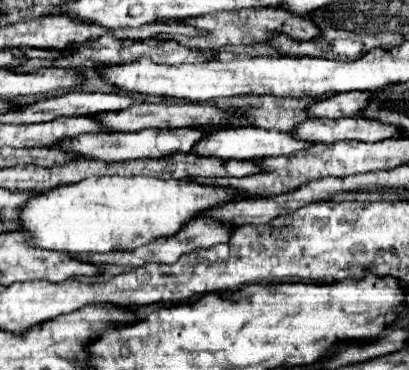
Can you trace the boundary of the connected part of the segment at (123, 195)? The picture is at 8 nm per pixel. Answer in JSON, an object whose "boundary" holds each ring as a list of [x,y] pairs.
{"boundary":[[[100,176],[100,178],[86,178],[78,184],[60,184],[56,188],[50,188],[50,190],[44,190],[44,192],[38,192],[38,194],[32,194],[28,198],[28,202],[18,210],[18,218],[20,218],[20,226],[22,226],[22,232],[30,234],[30,244],[32,246],[40,246],[40,248],[46,248],[46,250],[60,250],[60,252],[68,252],[68,254],[76,254],[76,252],[110,252],[110,250],[134,250],[138,246],[144,246],[148,244],[150,240],[154,238],[162,238],[166,234],[176,234],[176,230],[180,230],[180,226],[184,222],[190,222],[200,210],[206,210],[206,208],[214,208],[218,204],[224,204],[224,202],[230,202],[230,200],[238,200],[242,196],[236,196],[232,190],[228,188],[218,188],[218,186],[204,186],[204,184],[198,184],[198,182],[188,182],[188,180],[158,180],[158,178],[148,178],[148,176],[132,176],[132,178],[124,178],[124,176]]]}

